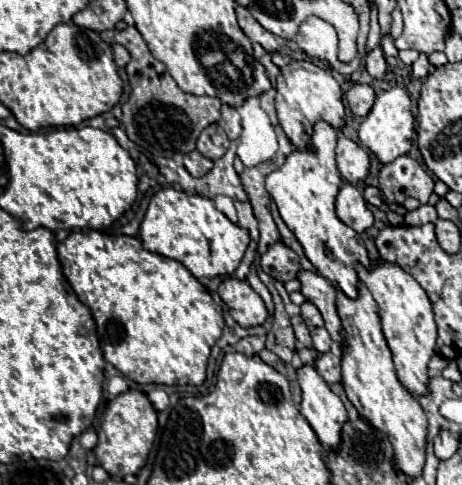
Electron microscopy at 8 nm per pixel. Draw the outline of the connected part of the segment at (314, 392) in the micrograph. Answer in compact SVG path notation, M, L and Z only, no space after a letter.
M301 366L297 376L303 390L303 400L299 406L301 414L315 430L321 446L327 452L337 452L337 446L341 446L341 430L349 420L341 398L331 392L313 366Z

